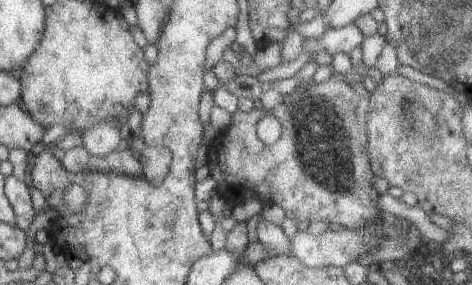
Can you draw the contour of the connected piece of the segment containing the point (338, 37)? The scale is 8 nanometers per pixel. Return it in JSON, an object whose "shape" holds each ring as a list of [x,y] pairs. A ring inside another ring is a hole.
{"shape":[[[354,23],[347,24],[343,28],[330,28],[325,30],[319,38],[303,39],[301,44],[301,53],[314,56],[318,52],[327,52],[333,56],[334,54],[348,54],[353,48],[357,48],[364,36],[357,30]]]}

